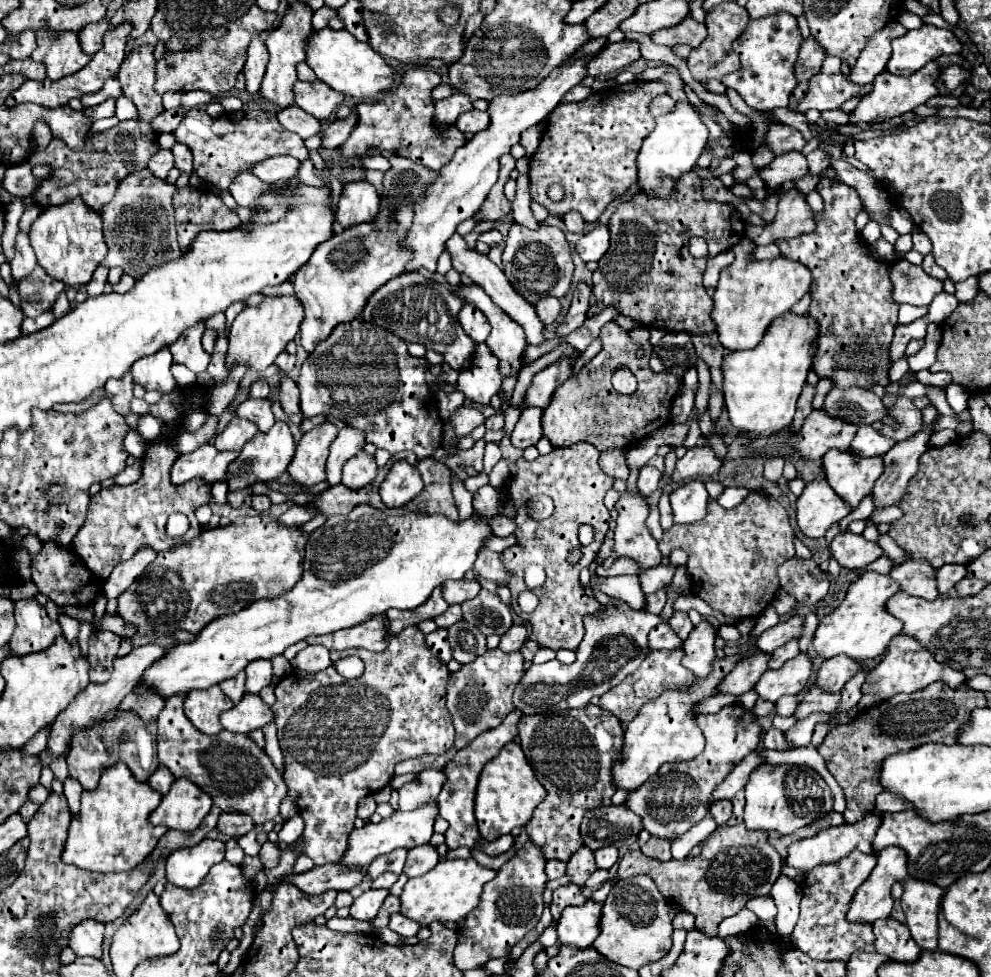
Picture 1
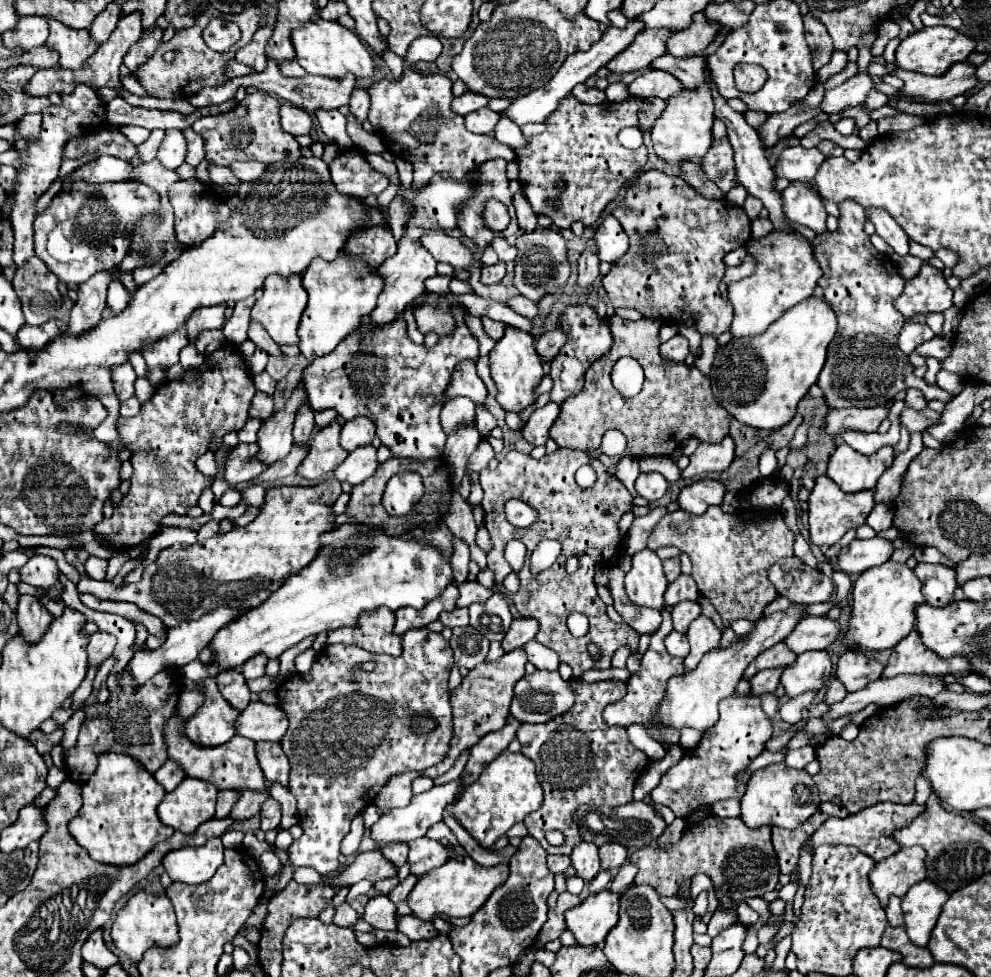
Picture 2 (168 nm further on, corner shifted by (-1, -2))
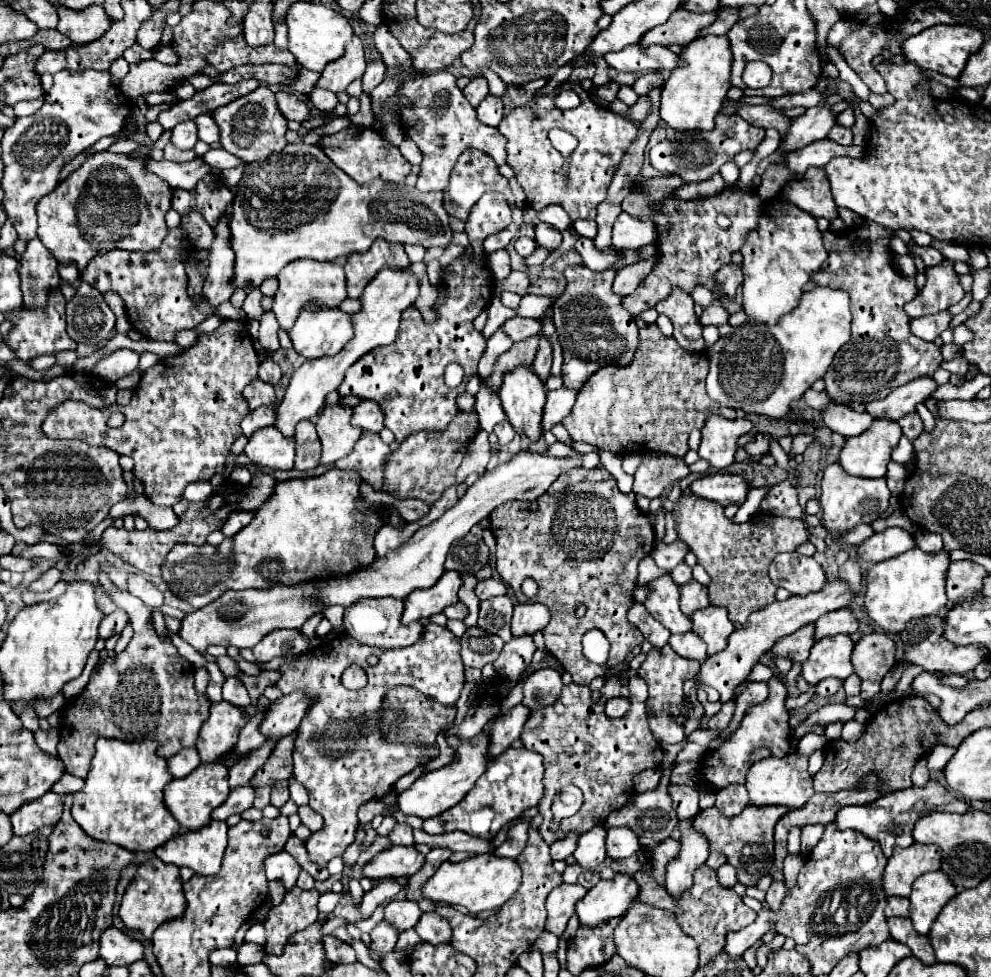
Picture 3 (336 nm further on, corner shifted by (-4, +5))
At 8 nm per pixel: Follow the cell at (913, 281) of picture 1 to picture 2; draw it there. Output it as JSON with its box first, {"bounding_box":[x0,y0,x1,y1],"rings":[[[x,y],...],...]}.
{"bounding_box":[894,263,952,319],"rings":[[[924,263],[920,273],[912,279],[906,279],[906,285],[904,285],[904,291],[902,295],[894,301],[896,309],[908,319],[912,317],[914,313],[942,313],[946,311],[948,307],[952,307],[952,289],[946,285],[944,281],[944,275],[940,269],[934,269],[932,265]]]}

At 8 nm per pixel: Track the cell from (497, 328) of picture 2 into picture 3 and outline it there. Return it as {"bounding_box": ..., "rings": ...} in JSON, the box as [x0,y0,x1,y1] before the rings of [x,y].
{"bounding_box":[503,318,541,340],"rings":[[[511,318],[503,324],[503,330],[515,340],[525,340],[529,336],[537,336],[541,332],[541,320],[533,320],[533,318]]]}

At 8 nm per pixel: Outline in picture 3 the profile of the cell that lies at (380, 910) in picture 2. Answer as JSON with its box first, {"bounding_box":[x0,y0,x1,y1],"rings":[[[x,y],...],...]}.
{"bounding_box":[385,900,423,930],"rings":[[[391,900],[385,904],[385,920],[397,930],[415,928],[421,914],[423,912],[419,910],[417,902],[411,902],[411,900],[403,900],[403,902]]]}

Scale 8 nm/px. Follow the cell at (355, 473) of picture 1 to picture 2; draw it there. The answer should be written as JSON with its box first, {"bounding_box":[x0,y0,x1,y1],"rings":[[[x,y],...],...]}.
{"bounding_box":[334,445,378,485],"rings":[[[366,445],[348,453],[344,463],[336,467],[334,475],[340,483],[346,481],[350,485],[358,485],[358,483],[364,483],[370,475],[374,475],[376,467],[378,467],[376,449],[372,445]]]}

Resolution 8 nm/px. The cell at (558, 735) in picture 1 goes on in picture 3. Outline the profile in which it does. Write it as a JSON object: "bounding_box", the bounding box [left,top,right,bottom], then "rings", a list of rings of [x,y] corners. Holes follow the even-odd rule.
{"bounding_box":[521,676,663,844],"rings":[[[613,676],[605,682],[601,688],[603,698],[595,704],[591,700],[591,690],[589,686],[581,686],[571,682],[569,686],[563,686],[561,696],[557,704],[551,704],[549,708],[541,708],[531,712],[529,720],[525,722],[525,728],[521,732],[521,740],[525,748],[531,748],[543,756],[545,764],[545,776],[543,776],[543,786],[545,786],[545,796],[539,802],[539,812],[543,816],[543,824],[539,826],[541,836],[547,844],[553,844],[561,840],[563,834],[575,830],[579,834],[591,830],[595,824],[601,824],[609,812],[625,806],[629,802],[629,796],[633,796],[633,776],[647,770],[647,768],[657,768],[661,766],[663,760],[663,750],[659,742],[653,738],[651,728],[649,728],[649,718],[647,718],[647,688],[645,682],[639,676],[631,676],[629,680],[629,698],[631,706],[629,712],[623,718],[607,718],[605,716],[605,702],[609,698],[619,696],[621,692],[621,682],[619,676]],[[575,784],[583,792],[586,807],[586,817],[571,816],[561,820],[561,826],[557,832],[551,832],[551,802],[553,796],[561,786]],[[593,800],[593,804],[592,804]],[[592,809],[596,812],[607,811],[607,815],[592,815]]]}

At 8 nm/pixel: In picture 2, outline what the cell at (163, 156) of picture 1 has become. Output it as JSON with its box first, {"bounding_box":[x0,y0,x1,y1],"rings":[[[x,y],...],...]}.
{"bounding_box":[158,129,186,169],"rings":[[[168,129],[162,147],[158,149],[158,161],[166,167],[166,169],[176,169],[184,163],[184,155],[186,155],[186,141],[182,137],[180,129]]]}

